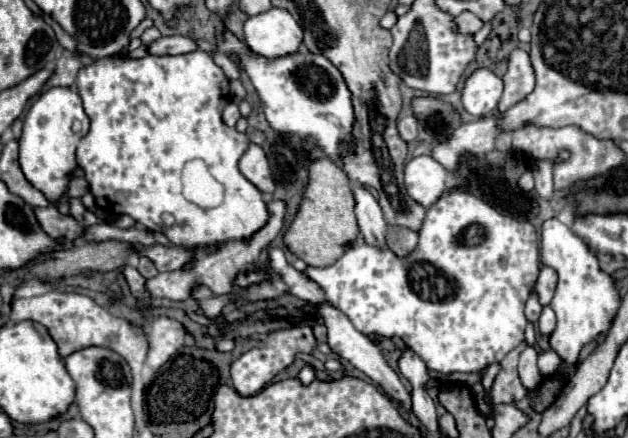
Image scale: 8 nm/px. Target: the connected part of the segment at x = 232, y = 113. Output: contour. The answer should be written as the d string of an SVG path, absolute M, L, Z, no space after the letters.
M229 102L229 104L227 104L227 108L223 110L223 122L225 122L227 126L235 126L239 118L241 118L241 114L239 114L239 108L237 108L237 104Z

